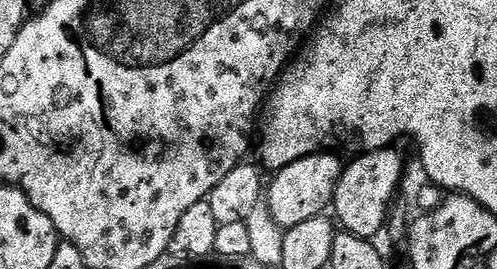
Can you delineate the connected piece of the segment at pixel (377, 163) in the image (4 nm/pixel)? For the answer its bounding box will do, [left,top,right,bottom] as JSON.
[331,146,405,240]

